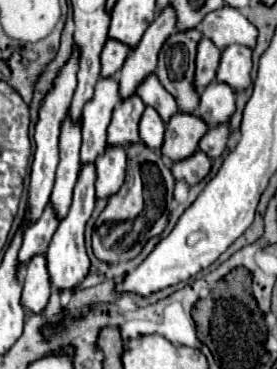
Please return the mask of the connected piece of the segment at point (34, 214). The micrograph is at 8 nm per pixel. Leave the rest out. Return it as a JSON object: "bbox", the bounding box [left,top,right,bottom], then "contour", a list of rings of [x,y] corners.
{"bbox":[29,44,79,222],"contour":[[[73,44],[71,50],[71,58],[63,64],[63,70],[59,70],[59,78],[55,78],[55,86],[51,88],[51,94],[47,94],[47,98],[43,98],[43,106],[39,106],[39,118],[35,124],[35,154],[33,154],[33,164],[31,164],[31,188],[29,188],[29,218],[31,222],[35,222],[45,204],[49,202],[53,184],[55,184],[55,168],[59,164],[59,126],[63,122],[63,118],[67,116],[67,110],[71,106],[71,98],[77,86],[77,64],[79,64],[79,46]]]}

